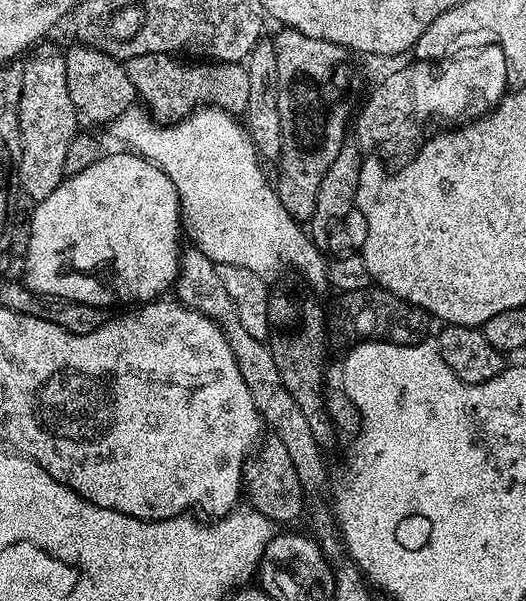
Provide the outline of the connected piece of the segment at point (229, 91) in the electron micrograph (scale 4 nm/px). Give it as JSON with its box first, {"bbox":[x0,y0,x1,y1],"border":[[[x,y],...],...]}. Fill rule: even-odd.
{"bbox":[124,53,250,122],"border":[[[165,53],[134,56],[124,62],[130,84],[134,84],[142,102],[144,98],[143,105],[157,122],[178,122],[197,108],[215,108],[233,116],[243,115],[247,111],[250,76],[241,63],[208,60],[203,64],[196,64],[200,66],[191,66],[188,62],[191,61]]]}

